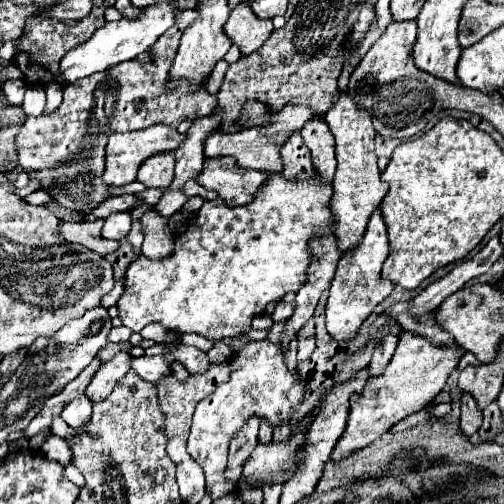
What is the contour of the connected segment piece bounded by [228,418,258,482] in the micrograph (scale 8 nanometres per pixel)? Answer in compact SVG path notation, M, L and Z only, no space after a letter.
M252 418L252 422L248 422L248 426L240 430L240 434L236 434L228 452L228 476L232 478L232 482L240 480L244 462L250 458L252 450L256 448L256 442L258 442L258 418Z

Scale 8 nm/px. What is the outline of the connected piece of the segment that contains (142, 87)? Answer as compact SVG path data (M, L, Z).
M182 10L180 18L176 18L176 26L166 30L152 46L154 58L150 64L142 66L136 60L128 60L104 70L102 74L80 78L64 88L64 100L56 112L40 118L28 118L20 126L20 166L24 172L38 172L34 176L40 180L40 190L46 190L64 208L88 214L104 200L112 198L108 184L102 180L108 134L144 130L152 124L178 126L184 120L196 120L212 114L216 96L208 94L206 86L192 90L184 84L174 92L166 90L172 58L176 56L184 30L194 20L198 20L196 10Z

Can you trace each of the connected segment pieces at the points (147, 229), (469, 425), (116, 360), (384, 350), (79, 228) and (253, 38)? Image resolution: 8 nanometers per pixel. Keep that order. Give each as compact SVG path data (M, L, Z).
M152 208L140 218L144 226L144 244L142 254L148 258L164 258L172 254L174 250L174 234L168 228L168 222L158 216L158 212Z
M470 394L462 396L462 414L460 414L460 428L466 438L476 434L482 426L482 412L478 410L474 398Z
M118 352L110 360L102 362L100 370L96 372L96 376L92 378L90 386L84 392L90 398L90 402L100 402L100 400L106 400L110 396L110 392L116 386L116 382L128 372L130 358L132 356L128 352Z
M384 336L382 338L382 344L374 350L372 354L372 362L368 366L368 372L370 376L380 376L384 372L384 368L388 366L388 362L392 360L394 356L394 346L396 346L398 338L396 336Z
M92 220L92 222L62 222L60 224L60 234L74 244L82 244L88 250L100 254L100 256L108 256L110 252L118 250L118 242L114 240L106 240L102 238L100 230L102 230L104 220Z
M246 4L232 10L228 22L224 24L224 34L240 48L242 54L256 52L268 40L272 30L272 20L258 18Z

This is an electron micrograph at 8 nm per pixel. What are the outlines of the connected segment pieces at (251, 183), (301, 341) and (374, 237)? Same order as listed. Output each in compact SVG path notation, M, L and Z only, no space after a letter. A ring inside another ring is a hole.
M206 158L204 170L196 180L208 190L216 190L228 206L244 206L254 200L266 178L266 172L242 168L234 158Z
M308 320L298 332L298 362L304 362L314 352L314 320Z
M376 210L376 214L372 214L372 218L368 222L368 230L366 230L360 246L340 258L336 276L330 284L330 296L326 302L326 328L336 342L340 342L340 344L350 342L358 334L364 320L374 312L374 308L386 296L390 296L394 284L384 280L380 274L386 256L388 256L386 224L380 216L380 210Z

